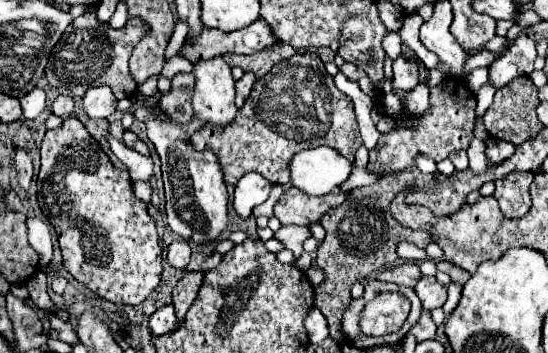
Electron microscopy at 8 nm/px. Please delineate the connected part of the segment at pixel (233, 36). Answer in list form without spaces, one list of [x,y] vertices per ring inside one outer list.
[[[257,19],[249,27],[243,27],[239,31],[219,31],[219,29],[205,29],[199,39],[185,41],[181,47],[181,55],[185,55],[191,63],[197,63],[199,59],[213,59],[221,53],[255,53],[265,47],[271,47],[277,39],[271,35],[273,29],[263,19]]]

